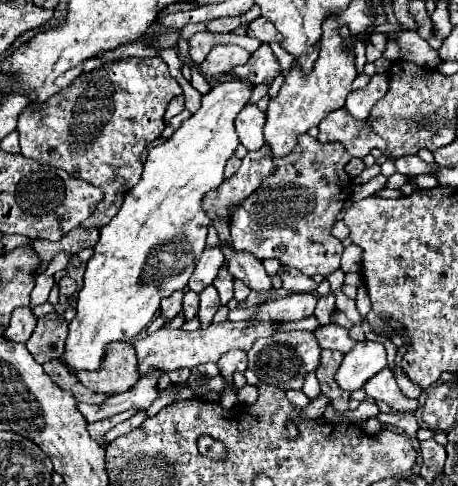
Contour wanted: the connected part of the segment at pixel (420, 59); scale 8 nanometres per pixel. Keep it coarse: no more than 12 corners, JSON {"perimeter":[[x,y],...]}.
{"perimeter":[[418,34],[396,36],[400,58],[418,66],[440,66],[438,50]]}

